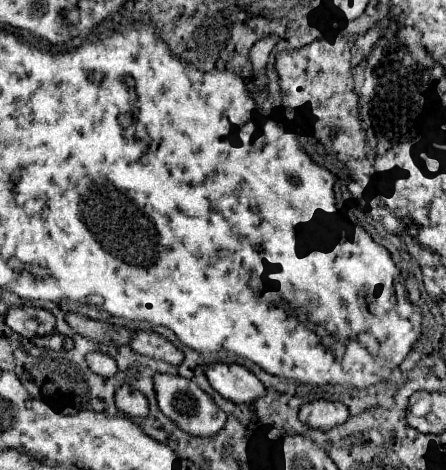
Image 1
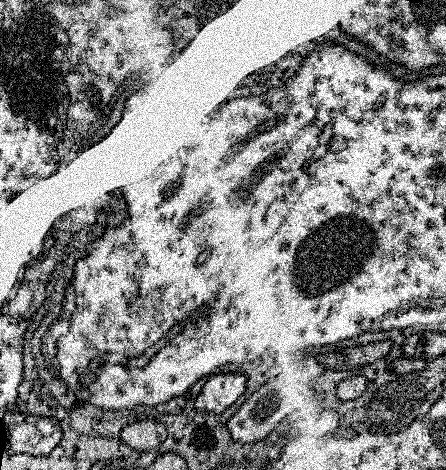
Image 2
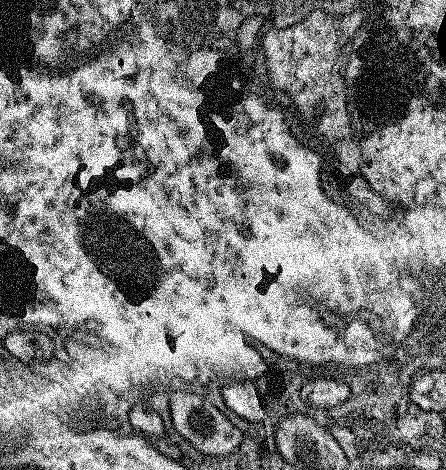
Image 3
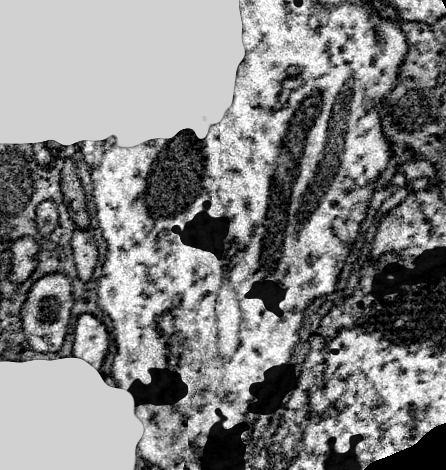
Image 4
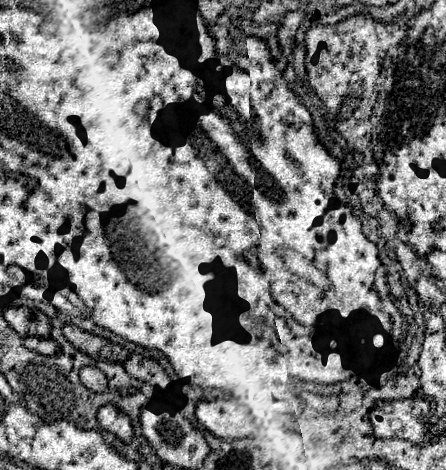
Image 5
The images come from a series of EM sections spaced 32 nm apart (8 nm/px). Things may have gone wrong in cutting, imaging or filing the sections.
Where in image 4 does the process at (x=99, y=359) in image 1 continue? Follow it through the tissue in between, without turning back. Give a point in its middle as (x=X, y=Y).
(x=47, y=212)

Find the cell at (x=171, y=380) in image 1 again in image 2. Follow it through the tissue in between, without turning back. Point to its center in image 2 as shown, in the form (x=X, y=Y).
(x=263, y=411)

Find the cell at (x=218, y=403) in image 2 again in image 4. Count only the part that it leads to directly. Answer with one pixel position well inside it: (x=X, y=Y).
(x=91, y=343)

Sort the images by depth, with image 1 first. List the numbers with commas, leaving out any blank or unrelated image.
1, 3, 2, 5, 4

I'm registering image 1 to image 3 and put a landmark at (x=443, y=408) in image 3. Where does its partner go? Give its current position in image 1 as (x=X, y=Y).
(x=441, y=431)

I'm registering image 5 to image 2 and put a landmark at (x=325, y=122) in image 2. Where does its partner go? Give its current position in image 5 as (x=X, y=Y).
(x=161, y=89)

